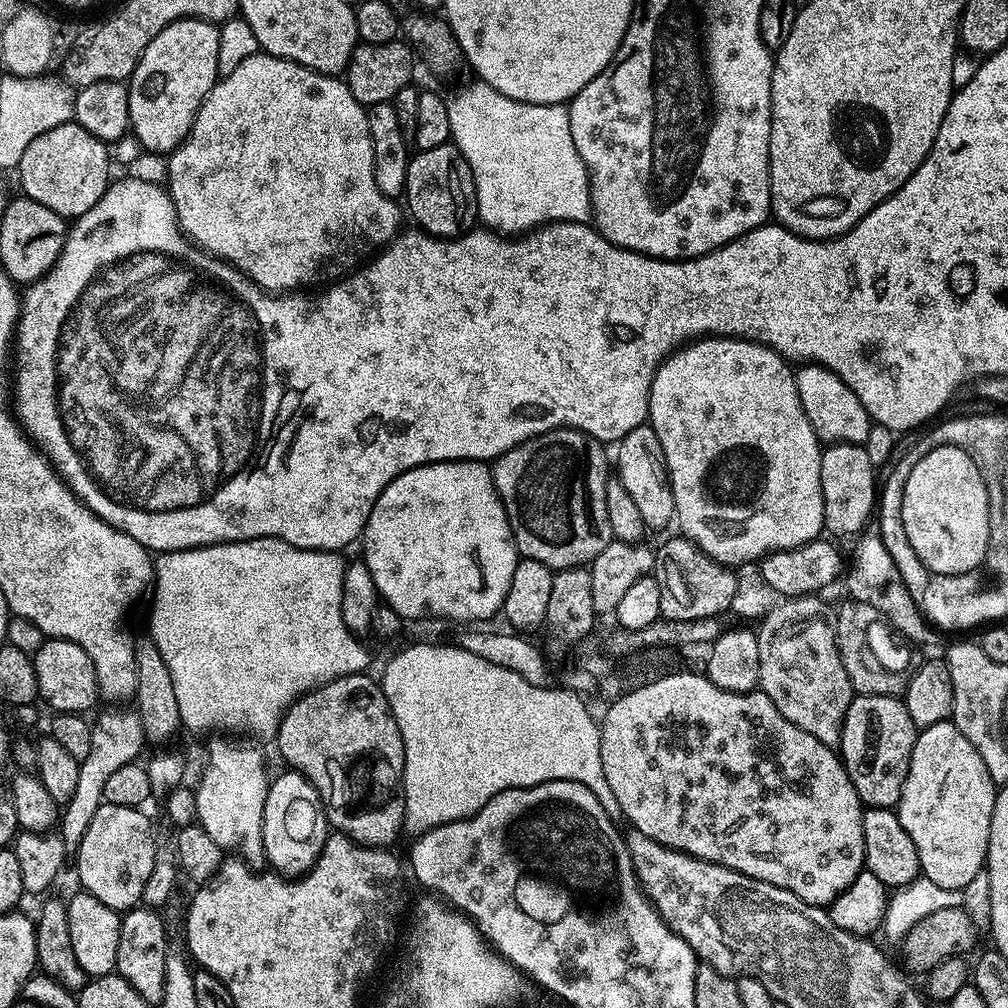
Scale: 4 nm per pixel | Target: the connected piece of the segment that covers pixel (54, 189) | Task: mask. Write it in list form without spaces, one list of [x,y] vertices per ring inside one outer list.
[[[69,122],[54,126],[54,130],[38,134],[34,142],[26,146],[26,154],[22,154],[18,169],[20,188],[24,191],[21,193],[27,199],[54,210],[54,214],[59,216],[81,216],[94,206],[94,202],[98,202],[98,198],[102,198],[102,194],[106,194],[110,183],[108,160],[110,162],[109,145],[80,124]]]

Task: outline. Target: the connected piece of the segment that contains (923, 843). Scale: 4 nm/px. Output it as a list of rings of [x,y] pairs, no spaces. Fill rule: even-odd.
[[[943,720],[934,726],[923,729],[917,735],[914,742],[914,750],[910,754],[910,770],[906,774],[906,782],[902,786],[898,815],[906,834],[910,834],[910,842],[914,842],[914,850],[918,850],[918,862],[920,863],[923,879],[928,879],[933,884],[933,889],[963,890],[973,880],[974,874],[985,871],[988,858],[988,843],[990,842],[990,818],[994,814],[997,791],[998,785],[990,778],[990,770],[986,770],[986,762],[982,762],[982,754],[978,754],[978,750],[974,750],[974,746],[970,746],[970,738],[966,738],[966,734],[962,734],[962,730],[958,730],[955,724],[948,720]]]

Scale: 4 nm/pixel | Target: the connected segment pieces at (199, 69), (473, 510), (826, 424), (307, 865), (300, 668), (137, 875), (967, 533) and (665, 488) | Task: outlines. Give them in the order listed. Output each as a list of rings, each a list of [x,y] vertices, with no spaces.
[[[175,20],[170,26],[146,46],[140,65],[127,81],[129,94],[129,122],[131,135],[135,136],[141,147],[148,153],[164,152],[170,154],[188,139],[194,118],[202,106],[205,96],[216,85],[219,77],[218,52],[220,28],[211,20]]]
[[[443,460],[437,464],[423,464],[414,470],[406,470],[382,494],[378,494],[378,502],[374,502],[374,510],[370,510],[370,518],[364,527],[362,545],[364,565],[374,574],[374,586],[379,599],[387,607],[393,608],[405,621],[420,620],[423,616],[441,616],[444,620],[488,620],[504,607],[506,590],[510,590],[510,578],[514,578],[514,566],[518,559],[516,543],[512,541],[512,527],[504,509],[500,495],[496,493],[496,483],[492,480],[492,469],[482,460]]]
[[[811,362],[795,369],[798,398],[802,398],[802,410],[806,410],[806,418],[810,418],[810,426],[814,434],[825,445],[830,444],[864,444],[866,434],[870,434],[873,419],[868,415],[866,406],[858,402],[858,394],[838,378],[829,368]]]
[[[284,770],[280,777],[273,779],[268,786],[266,806],[262,818],[262,842],[264,843],[264,858],[270,865],[271,871],[285,877],[303,876],[314,866],[314,862],[322,854],[324,843],[330,835],[328,815],[324,812],[324,804],[315,786],[301,772]]]
[[[273,536],[266,538],[254,538],[253,540],[231,540],[228,544],[208,544],[205,548],[187,548],[181,552],[161,552],[154,560],[154,592],[156,588],[156,597],[152,600],[152,629],[150,635],[158,646],[158,650],[162,654],[162,659],[166,661],[166,670],[170,670],[170,678],[174,678],[174,694],[178,698],[178,710],[180,711],[180,723],[185,729],[189,728],[192,732],[204,732],[207,728],[249,728],[258,736],[275,737],[277,730],[280,729],[280,719],[284,716],[289,706],[294,703],[305,692],[312,691],[322,684],[329,684],[331,680],[337,680],[343,676],[355,676],[363,673],[364,668],[368,664],[368,648],[360,641],[361,637],[357,633],[352,632],[346,626],[344,615],[342,614],[342,578],[344,577],[345,561],[340,552],[315,552],[309,548],[299,548],[298,546],[290,546],[286,542],[282,542]]]
[[[101,804],[74,853],[79,887],[102,902],[102,906],[110,906],[121,914],[137,907],[144,898],[146,878],[150,878],[150,870],[154,870],[157,843],[144,810]]]
[[[948,444],[926,454],[914,466],[906,481],[905,494],[902,495],[902,523],[906,528],[903,539],[912,547],[911,555],[922,558],[930,572],[958,576],[981,567],[987,554],[987,540],[990,538],[990,514],[987,488],[970,455],[958,446]]]
[[[645,422],[630,430],[618,442],[620,448],[614,452],[614,472],[620,477],[622,486],[630,494],[631,500],[636,503],[638,511],[642,513],[642,522],[645,529],[664,528],[676,519],[676,503],[674,490],[670,486],[666,454],[662,454],[662,442],[658,442],[658,434],[654,434],[651,424]]]

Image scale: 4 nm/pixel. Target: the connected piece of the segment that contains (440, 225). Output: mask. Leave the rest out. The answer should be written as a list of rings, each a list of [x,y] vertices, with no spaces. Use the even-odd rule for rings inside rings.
[[[449,142],[434,150],[417,151],[409,159],[403,199],[408,200],[406,212],[416,219],[415,227],[441,240],[455,240],[477,227],[474,178],[466,158]]]

